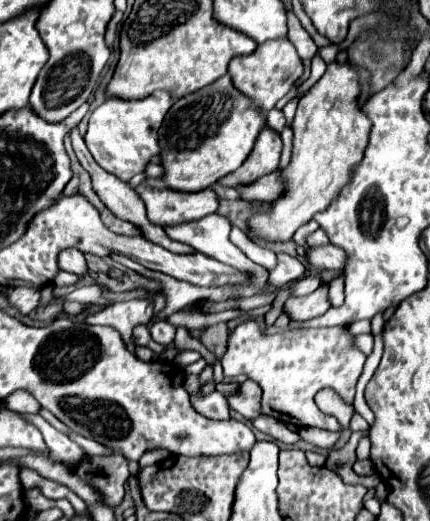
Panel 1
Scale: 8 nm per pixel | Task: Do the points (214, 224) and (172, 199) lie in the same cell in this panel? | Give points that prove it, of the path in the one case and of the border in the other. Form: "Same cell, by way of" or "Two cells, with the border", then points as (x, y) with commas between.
Two cells, with the border (164, 227), (182, 224), (183, 222), (192, 222), (193, 220), (199, 220), (199, 218), (204, 218), (209, 214), (216, 213)

